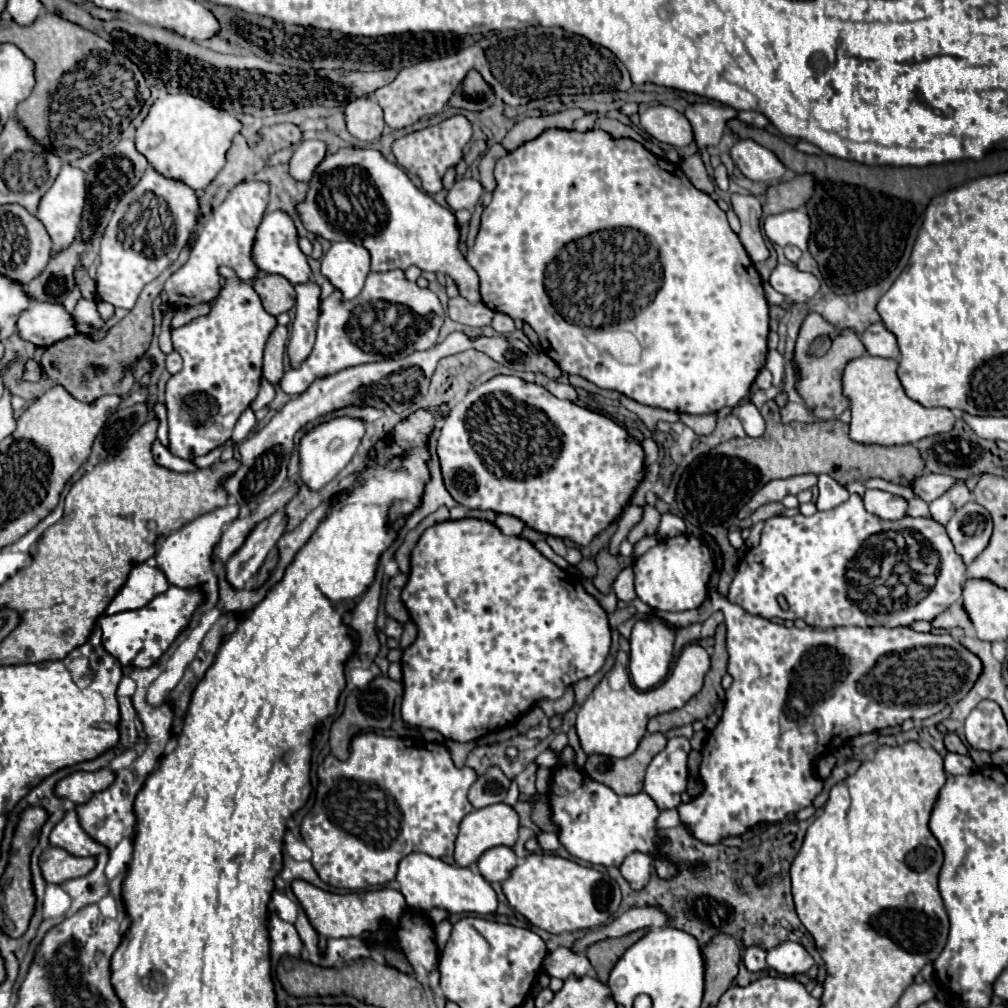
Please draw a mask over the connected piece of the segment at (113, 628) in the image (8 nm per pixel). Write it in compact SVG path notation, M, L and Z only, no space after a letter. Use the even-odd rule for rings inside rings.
M170 586L168 592L158 594L150 604L140 610L120 612L116 616L102 616L98 618L98 626L102 628L104 648L120 660L122 666L134 668L150 668L158 662L158 658L166 652L166 648L178 638L178 634L190 624L192 614L202 606L206 594L202 588L178 588Z

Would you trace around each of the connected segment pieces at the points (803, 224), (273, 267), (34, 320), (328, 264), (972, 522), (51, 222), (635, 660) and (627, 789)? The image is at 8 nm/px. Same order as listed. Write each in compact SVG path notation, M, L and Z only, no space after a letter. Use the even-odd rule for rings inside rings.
M804 208L768 216L764 222L766 236L778 246L798 246L802 252L808 250L810 240L810 218Z
M276 210L276 212L270 212L270 214L264 216L264 220L258 228L258 236L256 236L252 256L254 256L260 270L270 272L270 274L282 274L292 284L310 280L312 272L310 272L310 266L308 266L308 260L306 260L304 252L298 246L298 230L296 230L290 214L284 212L284 210Z
M32 302L30 308L20 314L18 334L36 346L52 346L58 340L78 334L78 328L64 304Z
M350 240L346 242L332 242L330 250L322 256L322 274L334 284L334 288L340 288L344 300L352 300L362 292L364 280L370 272L370 254L364 246L354 244Z
M968 502L956 510L952 520L946 524L946 532L964 564L970 564L988 546L992 518L984 506Z
M64 164L52 188L42 196L40 208L36 212L36 218L46 226L52 238L52 246L54 246L52 252L60 252L60 248L66 248L68 244L72 244L80 226L84 204L86 204L86 174L72 164Z
M656 616L636 622L630 636L628 672L638 690L654 688L668 674L674 638L676 630L666 628Z
M646 734L638 750L628 758L610 758L592 754L584 766L586 774L596 782L612 788L620 796L642 792L644 772L650 760L666 748L664 734Z

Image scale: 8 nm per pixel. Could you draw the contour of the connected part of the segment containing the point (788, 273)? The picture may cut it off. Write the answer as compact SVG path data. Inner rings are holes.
M778 264L772 270L770 284L790 306L808 302L820 288L820 280L814 274L802 272L794 264Z

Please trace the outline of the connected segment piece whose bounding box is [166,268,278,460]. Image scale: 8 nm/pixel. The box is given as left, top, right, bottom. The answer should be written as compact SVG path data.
M218 268L218 274L222 278L222 288L210 314L204 318L196 318L182 328L172 330L174 350L182 356L184 368L178 374L174 374L166 384L168 438L170 438L170 452L184 460L190 460L190 456L204 456L230 440L236 420L258 394L262 380L264 344L278 324L274 316L264 312L260 296L256 296L254 288L238 280L232 268Z

